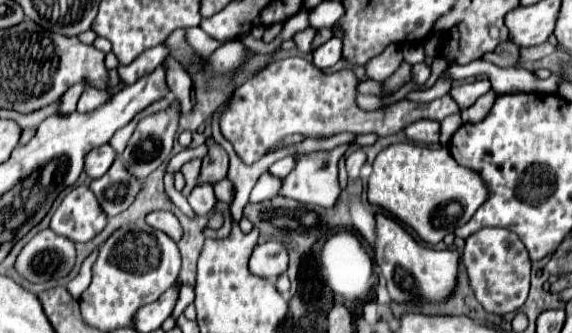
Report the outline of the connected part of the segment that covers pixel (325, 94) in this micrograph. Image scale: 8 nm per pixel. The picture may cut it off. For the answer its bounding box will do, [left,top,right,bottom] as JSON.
[219,56,459,164]

